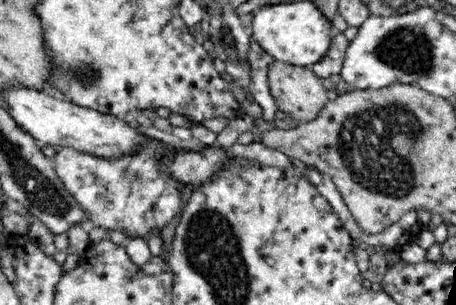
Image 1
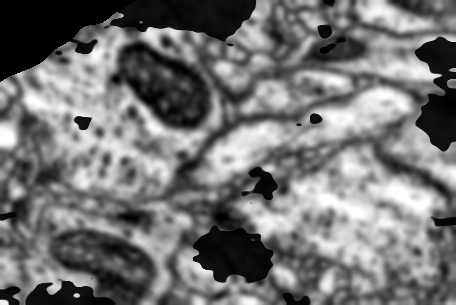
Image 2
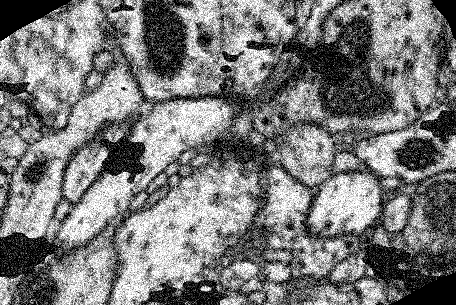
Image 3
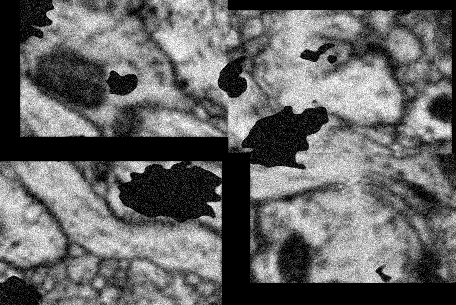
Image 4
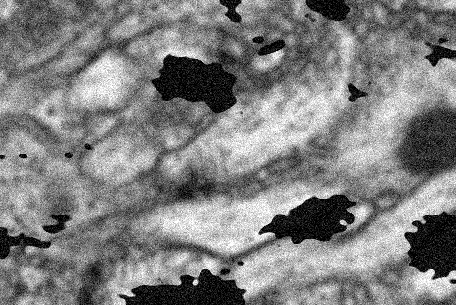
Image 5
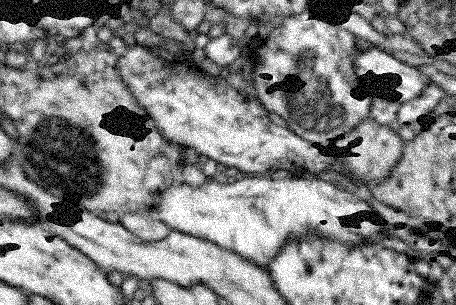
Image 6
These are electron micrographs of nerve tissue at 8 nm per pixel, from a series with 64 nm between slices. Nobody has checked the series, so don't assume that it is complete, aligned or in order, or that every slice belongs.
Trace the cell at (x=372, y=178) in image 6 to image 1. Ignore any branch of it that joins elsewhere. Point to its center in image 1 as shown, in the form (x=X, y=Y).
(x=298, y=93)

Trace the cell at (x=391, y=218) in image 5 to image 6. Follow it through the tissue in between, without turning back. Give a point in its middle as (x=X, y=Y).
(x=180, y=259)

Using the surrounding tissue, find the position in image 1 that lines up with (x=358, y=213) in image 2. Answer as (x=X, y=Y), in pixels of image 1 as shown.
(x=132, y=46)

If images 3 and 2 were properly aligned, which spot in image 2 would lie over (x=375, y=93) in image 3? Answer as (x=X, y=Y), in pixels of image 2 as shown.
(x=110, y=292)

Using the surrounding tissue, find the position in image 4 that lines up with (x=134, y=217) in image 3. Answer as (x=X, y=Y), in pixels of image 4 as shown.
(x=191, y=99)

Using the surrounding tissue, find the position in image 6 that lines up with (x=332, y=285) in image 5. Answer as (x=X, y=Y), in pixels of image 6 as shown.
(x=163, y=290)

